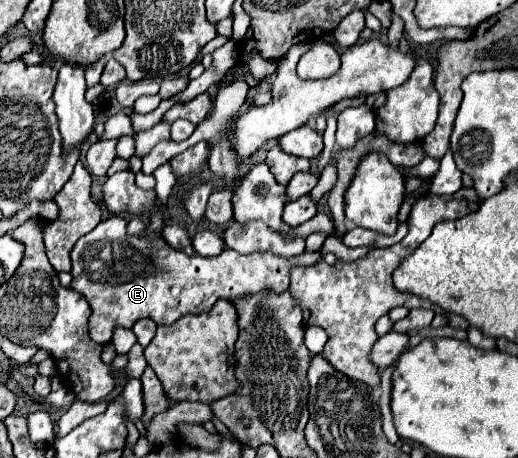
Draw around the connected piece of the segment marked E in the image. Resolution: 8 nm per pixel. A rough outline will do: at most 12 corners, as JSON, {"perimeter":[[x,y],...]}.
{"perimeter":[[126,220],[72,248],[70,288],[108,344],[140,318],[172,324],[266,288],[320,250],[186,256]]}

